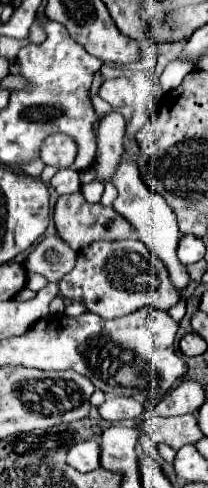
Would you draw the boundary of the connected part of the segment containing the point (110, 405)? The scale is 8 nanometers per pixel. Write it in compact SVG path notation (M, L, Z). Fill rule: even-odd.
M108 397L100 405L100 417L106 421L122 421L134 419L144 413L144 403L134 397Z

